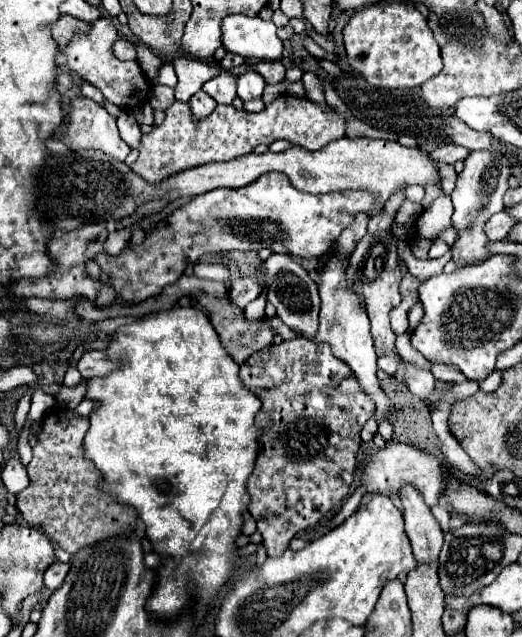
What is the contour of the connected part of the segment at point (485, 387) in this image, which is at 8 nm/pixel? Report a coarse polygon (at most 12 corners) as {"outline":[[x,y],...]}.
{"outline":[[493,371],[479,383],[483,393],[491,393],[501,383],[501,371]]}

